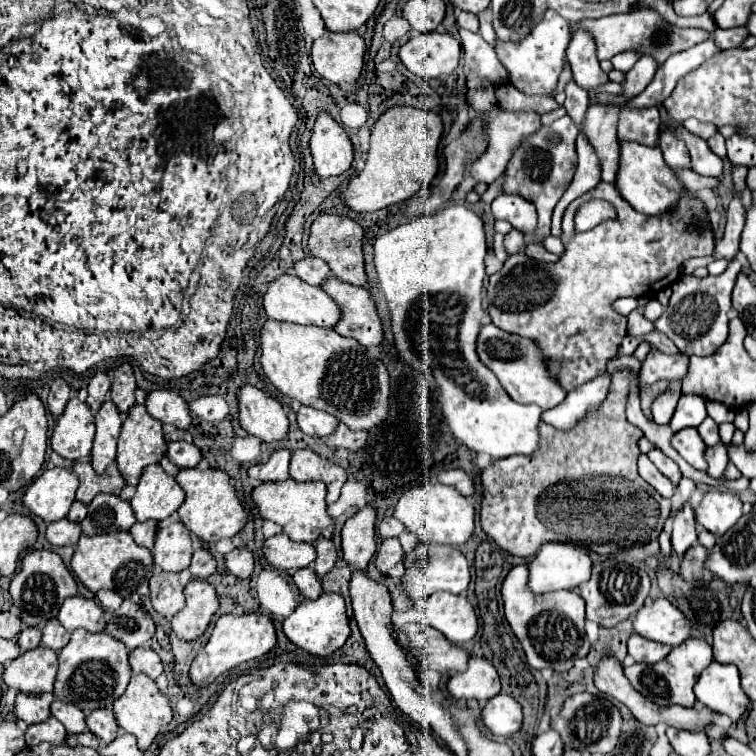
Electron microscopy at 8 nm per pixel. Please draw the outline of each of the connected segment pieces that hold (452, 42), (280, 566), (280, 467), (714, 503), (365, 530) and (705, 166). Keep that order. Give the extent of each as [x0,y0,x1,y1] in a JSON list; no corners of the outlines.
[[398,33,460,79],[262,533,316,575],[248,449,290,481],[696,491,742,533],[342,507,376,573],[676,127,722,177]]

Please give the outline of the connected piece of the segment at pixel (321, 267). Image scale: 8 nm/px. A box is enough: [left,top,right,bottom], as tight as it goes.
[294,257,328,285]

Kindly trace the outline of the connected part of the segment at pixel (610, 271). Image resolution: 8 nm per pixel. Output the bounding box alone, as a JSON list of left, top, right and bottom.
[486,183,714,391]

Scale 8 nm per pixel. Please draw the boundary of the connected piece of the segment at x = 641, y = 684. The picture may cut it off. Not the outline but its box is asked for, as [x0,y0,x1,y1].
[624,639,712,707]

